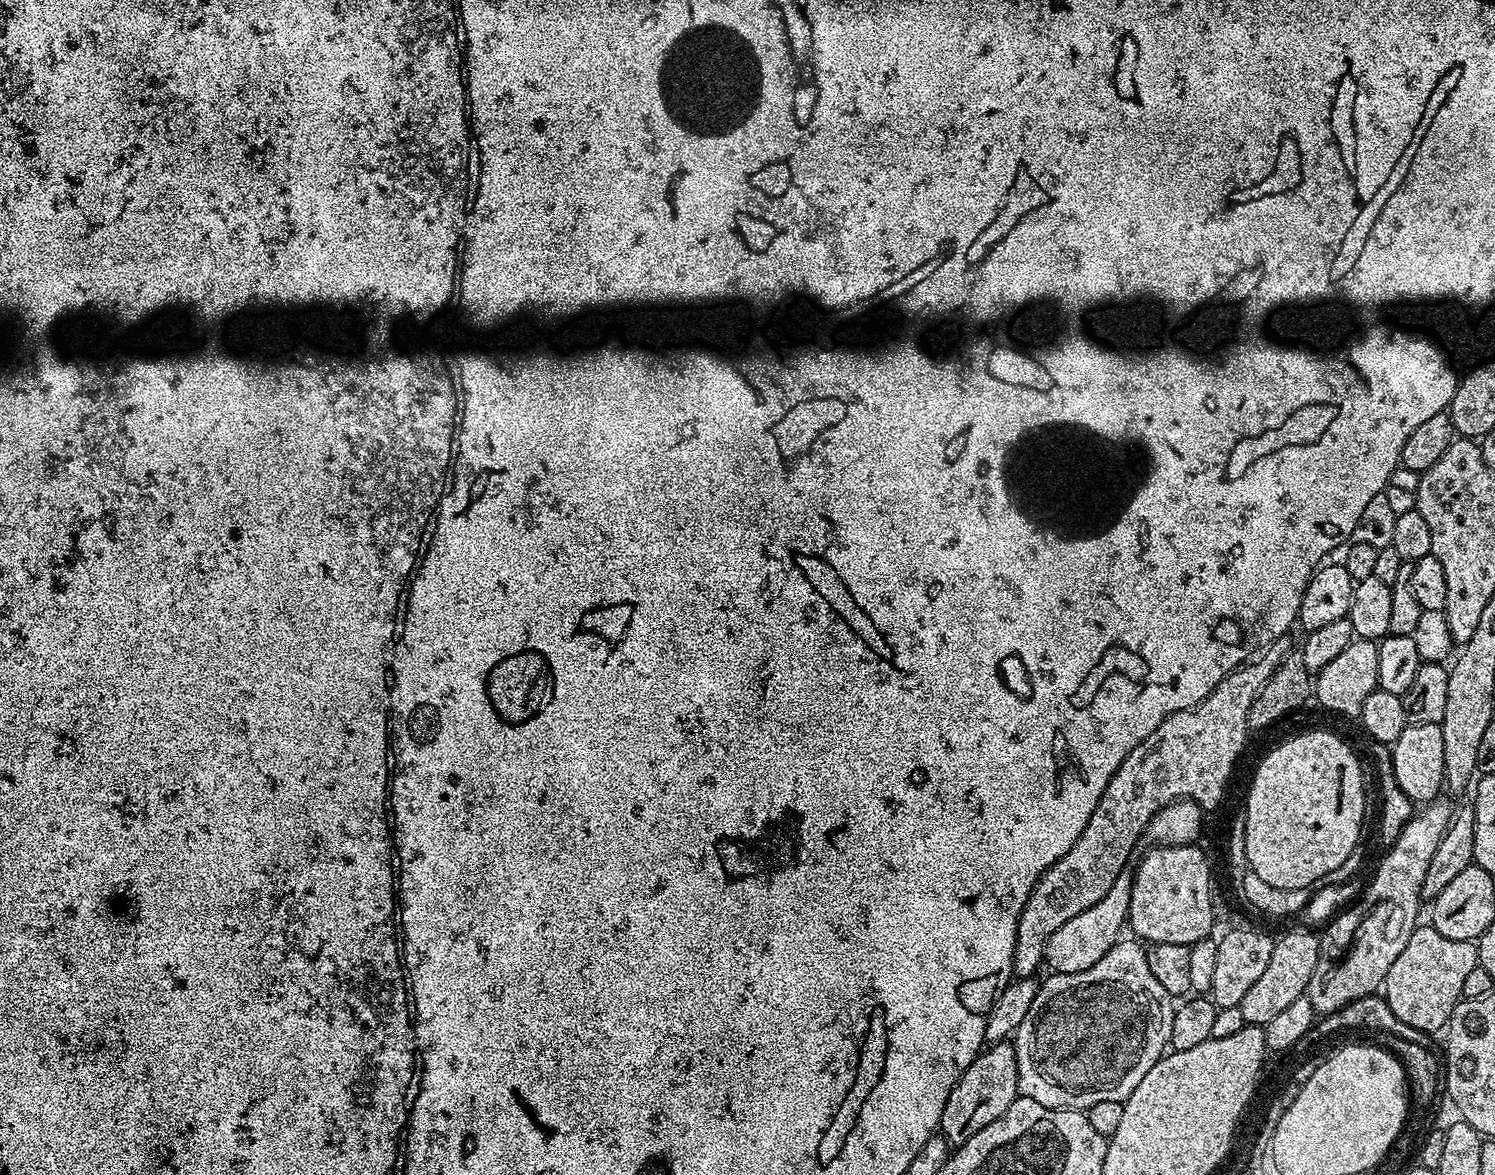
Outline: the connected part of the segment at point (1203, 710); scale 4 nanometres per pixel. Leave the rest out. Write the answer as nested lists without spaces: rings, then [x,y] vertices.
[[[1287,635],[1277,636],[1267,644],[1253,647],[1248,653],[1248,659],[1233,672],[1228,672],[1226,678],[1218,682],[1215,690],[1206,698],[1202,698],[1202,702],[1170,714],[1158,726],[1158,730],[1150,734],[1150,738],[1146,738],[1141,744],[1134,746],[1130,754],[1126,754],[1122,766],[1118,766],[1106,790],[1102,790],[1102,798],[1098,798],[1098,806],[1094,806],[1094,814],[1090,814],[1090,822],[1086,822],[1086,830],[1082,830],[1078,842],[1074,842],[1074,846],[1070,846],[1070,850],[1066,850],[1066,854],[1062,854],[1058,862],[1050,865],[1032,887],[1030,898],[1018,918],[1016,949],[1012,959],[1012,967],[1017,977],[1031,977],[1032,971],[1045,963],[1044,944],[1054,930],[1058,930],[1074,915],[1094,906],[1110,890],[1114,878],[1129,865],[1128,858],[1132,854],[1132,847],[1138,840],[1141,841],[1145,828],[1156,812],[1176,800],[1193,800],[1204,810],[1216,808],[1223,802],[1228,779],[1232,776],[1232,767],[1235,766],[1236,759],[1239,758],[1240,751],[1243,750],[1244,743],[1250,735],[1248,727],[1250,706],[1265,682],[1274,674],[1276,667],[1284,661],[1289,652],[1293,651],[1294,644],[1288,639]]]

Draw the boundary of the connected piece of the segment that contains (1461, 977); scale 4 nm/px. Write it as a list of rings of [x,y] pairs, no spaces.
[[[1418,926],[1410,934],[1410,942],[1398,954],[1390,974],[1386,974],[1382,995],[1390,1010],[1409,1026],[1432,1034],[1447,1025],[1454,1006],[1462,999],[1462,986],[1470,970],[1478,966],[1478,950],[1470,940],[1455,940],[1438,934],[1431,926]]]

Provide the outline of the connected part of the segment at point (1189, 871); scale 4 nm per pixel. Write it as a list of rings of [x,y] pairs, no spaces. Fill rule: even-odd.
[[[1195,843],[1182,845],[1161,844],[1148,849],[1140,860],[1140,865],[1135,865],[1133,888],[1130,894],[1127,927],[1133,937],[1139,938],[1148,944],[1161,944],[1162,942],[1178,942],[1189,946],[1196,944],[1199,940],[1209,939],[1208,932],[1214,928],[1212,921],[1212,868],[1204,857],[1202,849]]]

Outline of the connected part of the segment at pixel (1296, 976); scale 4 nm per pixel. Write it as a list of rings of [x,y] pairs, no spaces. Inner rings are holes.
[[[1288,932],[1279,937],[1274,946],[1274,954],[1270,954],[1270,962],[1266,970],[1254,982],[1254,986],[1244,997],[1239,1008],[1245,1025],[1263,1026],[1276,1017],[1285,1006],[1298,1002],[1298,998],[1308,991],[1310,978],[1314,978],[1314,966],[1318,966],[1319,935],[1312,932]]]

